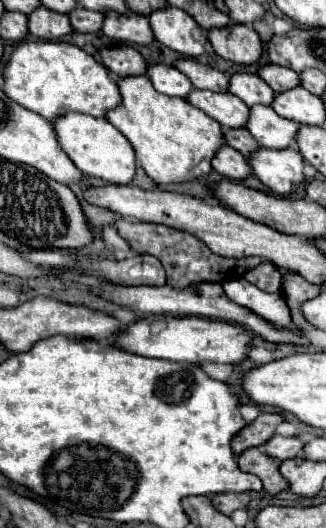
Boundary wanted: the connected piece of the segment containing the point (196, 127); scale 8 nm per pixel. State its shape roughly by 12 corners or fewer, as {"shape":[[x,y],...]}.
{"shape":[[148,76],[108,112],[156,184],[212,172],[222,126]]}

